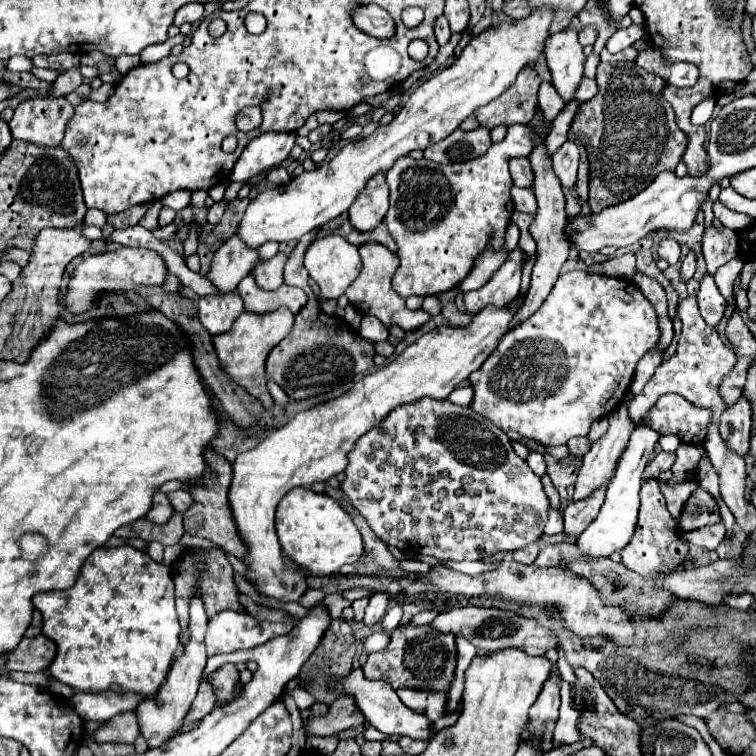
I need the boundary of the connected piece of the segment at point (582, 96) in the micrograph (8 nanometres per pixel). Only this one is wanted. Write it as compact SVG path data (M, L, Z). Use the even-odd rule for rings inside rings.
M583 77L581 85L579 85L577 93L575 93L575 99L579 99L579 101L589 101L589 99L593 99L595 95L597 95L597 83L595 83L593 79Z

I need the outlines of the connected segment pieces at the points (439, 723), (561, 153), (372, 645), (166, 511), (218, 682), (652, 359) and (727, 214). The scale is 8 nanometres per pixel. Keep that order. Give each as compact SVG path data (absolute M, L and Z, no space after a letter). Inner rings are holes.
M461 699L461 703L459 703L459 705L460 706L458 707L457 711L455 711L455 713L453 713L453 715L447 715L447 716L441 717L441 718L437 719L437 721L433 722L434 724L432 725L432 730L434 732L440 731L443 728L454 725L457 722L459 715L461 714L461 709L463 706L462 699Z
M567 139L557 149L557 153L553 153L553 169L565 189L573 189L573 185L575 185L577 163L579 163L579 145L575 141Z
M377 631L377 633L371 633L371 635L365 639L365 643L363 643L363 651L369 655L369 653L371 653L369 649L377 649L377 651L381 651L387 643L389 643L389 635L383 633L383 631Z
M157 493L153 497L153 509L149 511L147 517L149 517L149 521L153 521L157 525L163 525L173 517L173 513L175 513L175 509L173 509L169 497L165 493Z
M225 664L221 669L217 669L213 675L209 675L209 681L213 683L217 691L217 701L227 701L233 697L233 687L235 681L239 679L239 671L234 664Z
M653 351L653 353L649 353L647 357L641 359L641 363L637 365L637 371L635 371L635 379L631 383L633 395L639 395L643 391L645 383L653 377L653 373L661 365L661 361L663 361L663 353L659 353L659 351Z
M719 201L713 205L713 213L715 217L727 227L727 229L733 229L733 231L741 231L741 229L749 229L755 225L755 219L745 215L745 213L737 213L737 211L731 211L727 207L723 207Z

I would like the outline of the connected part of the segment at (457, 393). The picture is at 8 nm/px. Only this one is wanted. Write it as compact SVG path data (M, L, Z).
M457 387L447 399L451 401L451 403L457 403L457 405L469 405L471 403L471 393L473 389L471 387Z

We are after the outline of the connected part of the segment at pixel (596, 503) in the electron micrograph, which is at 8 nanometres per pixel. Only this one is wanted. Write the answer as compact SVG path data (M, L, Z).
M599 489L587 499L571 501L563 511L563 517L565 517L565 531L563 533L579 537L587 529L589 521L593 521L593 517L597 517L597 513L603 505L603 499L605 499L605 491Z

